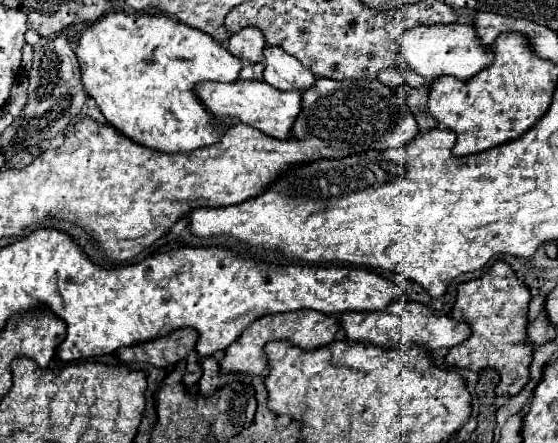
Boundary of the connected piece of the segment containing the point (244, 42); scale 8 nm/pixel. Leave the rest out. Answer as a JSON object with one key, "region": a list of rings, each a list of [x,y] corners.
{"region":[[[245,27],[239,33],[231,35],[231,39],[227,41],[227,51],[249,63],[261,63],[263,49],[265,49],[265,37],[257,27]]]}

